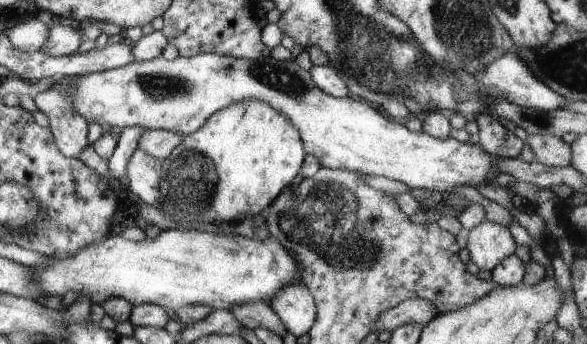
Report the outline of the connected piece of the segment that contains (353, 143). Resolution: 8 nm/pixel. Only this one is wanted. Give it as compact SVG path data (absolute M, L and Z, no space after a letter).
M199 54L193 57L179 56L174 60L167 60L162 56L152 60L143 60L129 63L125 67L91 73L91 75L78 75L55 77L51 87L67 83L63 95L69 99L69 81L71 87L71 101L73 109L84 117L89 123L109 125L114 130L120 131L125 127L143 127L143 129L165 129L183 135L183 137L197 131L205 125L205 121L213 113L247 99L257 99L268 103L277 109L298 129L306 153L319 159L322 167L331 169L349 169L365 176L383 176L393 181L401 181L412 189L427 189L440 193L453 194L457 187L478 188L484 183L497 181L495 174L501 173L493 167L495 155L487 153L481 145L473 142L458 142L452 137L439 139L422 131L411 131L405 124L387 119L371 105L357 99L336 98L327 95L316 87L311 77L310 70L303 69L294 58L287 61L277 61L271 56L264 60L251 60L231 57L231 55Z

